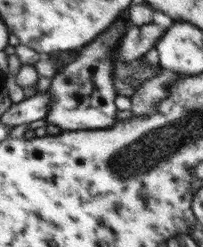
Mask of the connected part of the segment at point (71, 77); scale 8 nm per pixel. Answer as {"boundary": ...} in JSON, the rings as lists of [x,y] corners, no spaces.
{"boundary":[[[127,17],[121,19],[121,27],[113,23],[105,33],[99,33],[89,45],[85,44],[75,60],[59,69],[52,78],[49,92],[53,103],[49,105],[48,124],[59,126],[64,130],[109,129],[119,121],[115,106],[115,84],[113,84],[113,60],[111,51],[123,35],[123,29],[132,25]]]}

